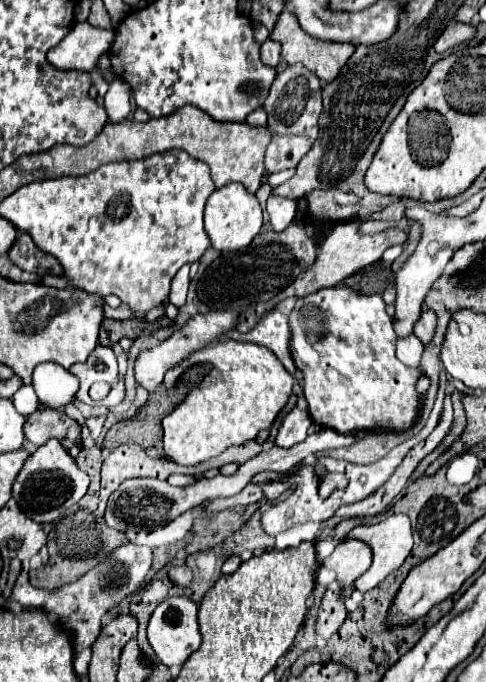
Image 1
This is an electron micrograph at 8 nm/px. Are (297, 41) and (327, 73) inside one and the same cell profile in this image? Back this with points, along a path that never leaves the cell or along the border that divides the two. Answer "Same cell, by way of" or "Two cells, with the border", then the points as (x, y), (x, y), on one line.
Same cell, by way of (320, 67)

